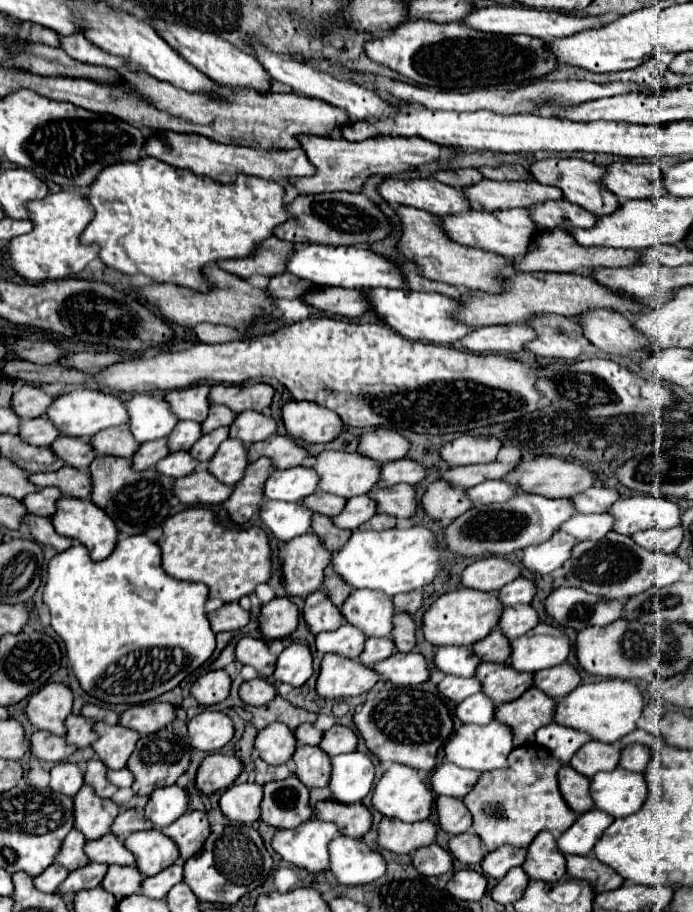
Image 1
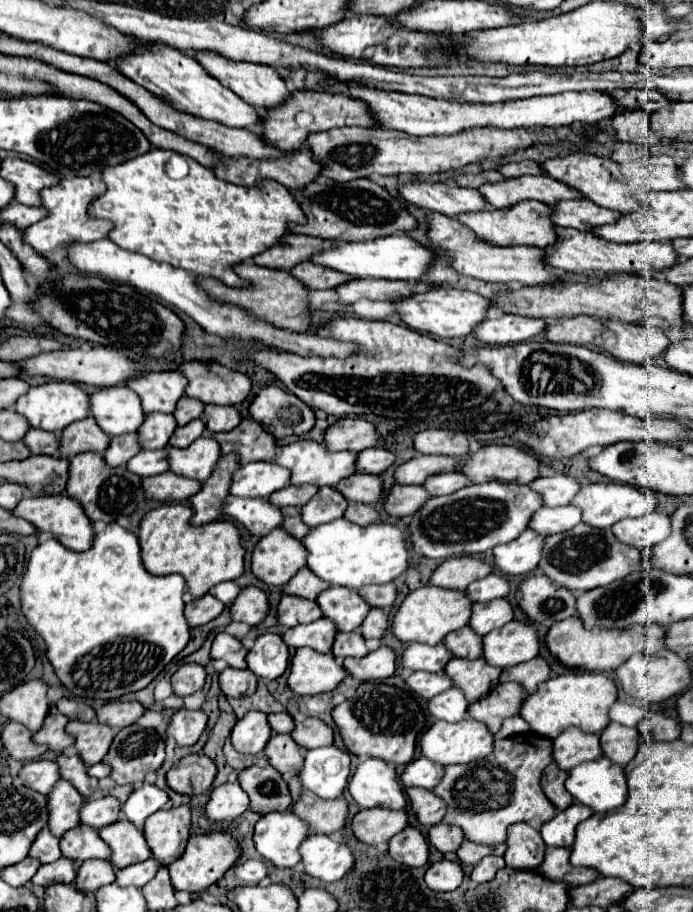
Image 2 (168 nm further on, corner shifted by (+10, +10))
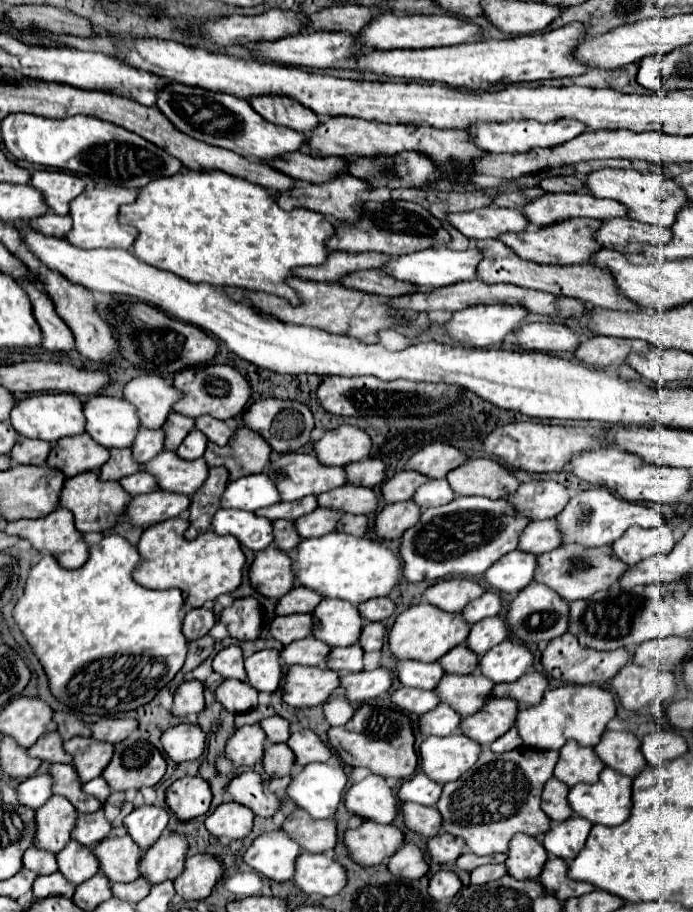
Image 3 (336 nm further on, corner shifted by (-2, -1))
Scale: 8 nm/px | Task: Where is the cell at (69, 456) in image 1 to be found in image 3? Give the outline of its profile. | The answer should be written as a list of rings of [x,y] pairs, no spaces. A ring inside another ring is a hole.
[[[16,439],[16,445],[8,453],[14,463],[20,465],[42,465],[46,461],[46,455],[50,453],[50,445],[42,443],[38,439]]]

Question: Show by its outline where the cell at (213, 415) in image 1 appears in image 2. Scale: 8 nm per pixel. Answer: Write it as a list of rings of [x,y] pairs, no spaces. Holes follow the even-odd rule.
[[[184,396],[182,400],[178,400],[178,408],[174,412],[178,426],[184,426],[184,424],[188,424],[188,422],[192,422],[196,418],[202,418],[204,406],[206,406],[204,402],[200,402],[196,398],[188,398],[188,396]]]

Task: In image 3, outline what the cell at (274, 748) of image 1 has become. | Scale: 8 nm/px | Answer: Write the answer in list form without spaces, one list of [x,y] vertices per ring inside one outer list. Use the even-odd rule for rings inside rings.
[[[244,725],[230,735],[224,747],[224,757],[232,763],[240,765],[256,765],[262,761],[266,737],[262,735],[262,729],[256,725]]]

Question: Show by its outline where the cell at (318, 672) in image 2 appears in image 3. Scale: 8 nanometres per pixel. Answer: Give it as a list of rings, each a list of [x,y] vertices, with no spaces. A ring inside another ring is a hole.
[[[290,667],[282,685],[282,701],[290,707],[322,705],[338,687],[340,677],[334,671],[320,667]]]

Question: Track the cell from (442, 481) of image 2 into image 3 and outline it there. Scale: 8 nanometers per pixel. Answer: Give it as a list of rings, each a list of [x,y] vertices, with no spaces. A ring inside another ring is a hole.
[[[436,479],[436,481],[426,481],[422,487],[418,487],[412,501],[424,511],[428,507],[446,505],[454,497],[456,495],[454,495],[454,491],[450,491],[450,485],[446,483],[446,479]]]

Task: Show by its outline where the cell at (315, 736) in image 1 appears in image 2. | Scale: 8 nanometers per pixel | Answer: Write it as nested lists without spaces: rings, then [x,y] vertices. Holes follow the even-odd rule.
[[[280,712],[280,714],[268,714],[268,722],[272,726],[274,732],[278,734],[290,734],[294,730],[294,720],[288,712]]]

